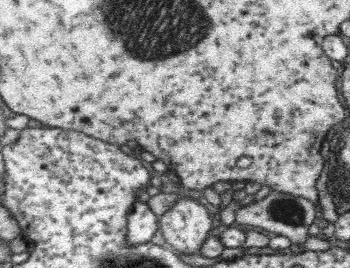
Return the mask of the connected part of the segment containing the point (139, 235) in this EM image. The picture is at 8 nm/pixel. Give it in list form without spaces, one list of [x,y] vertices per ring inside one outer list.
[[[147,197],[137,200],[128,216],[129,243],[149,242],[159,229],[159,217],[149,207]]]

